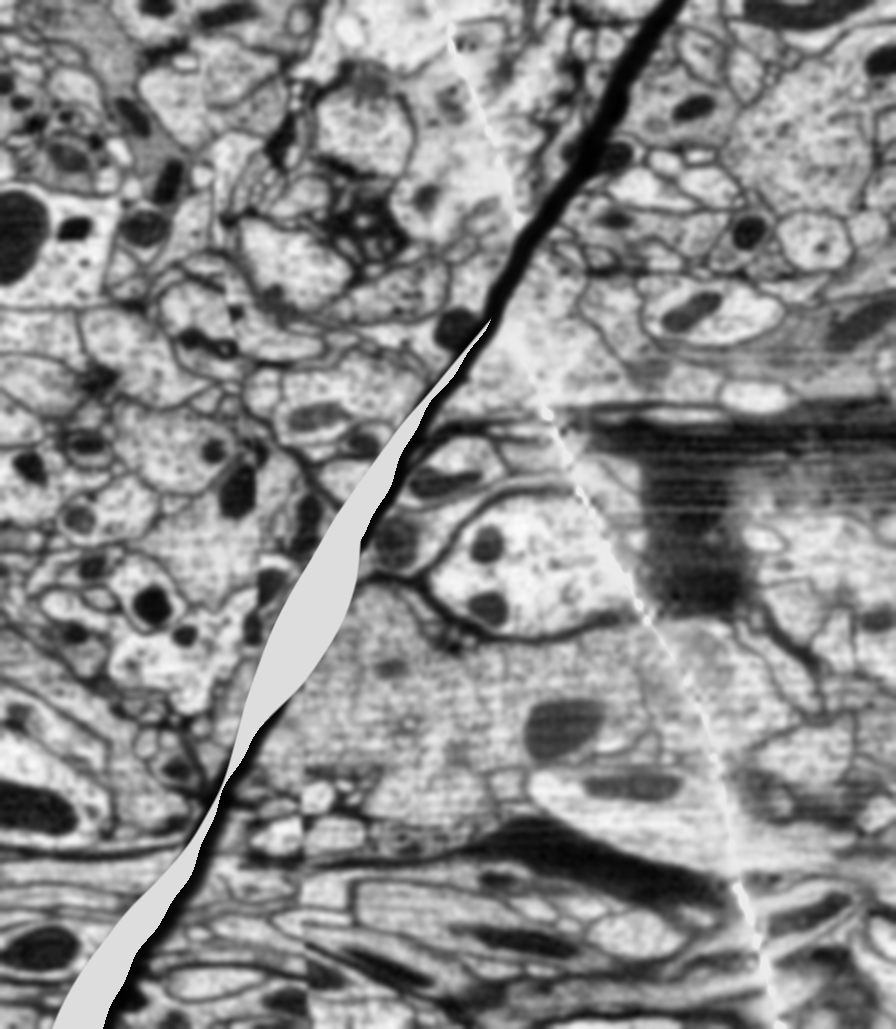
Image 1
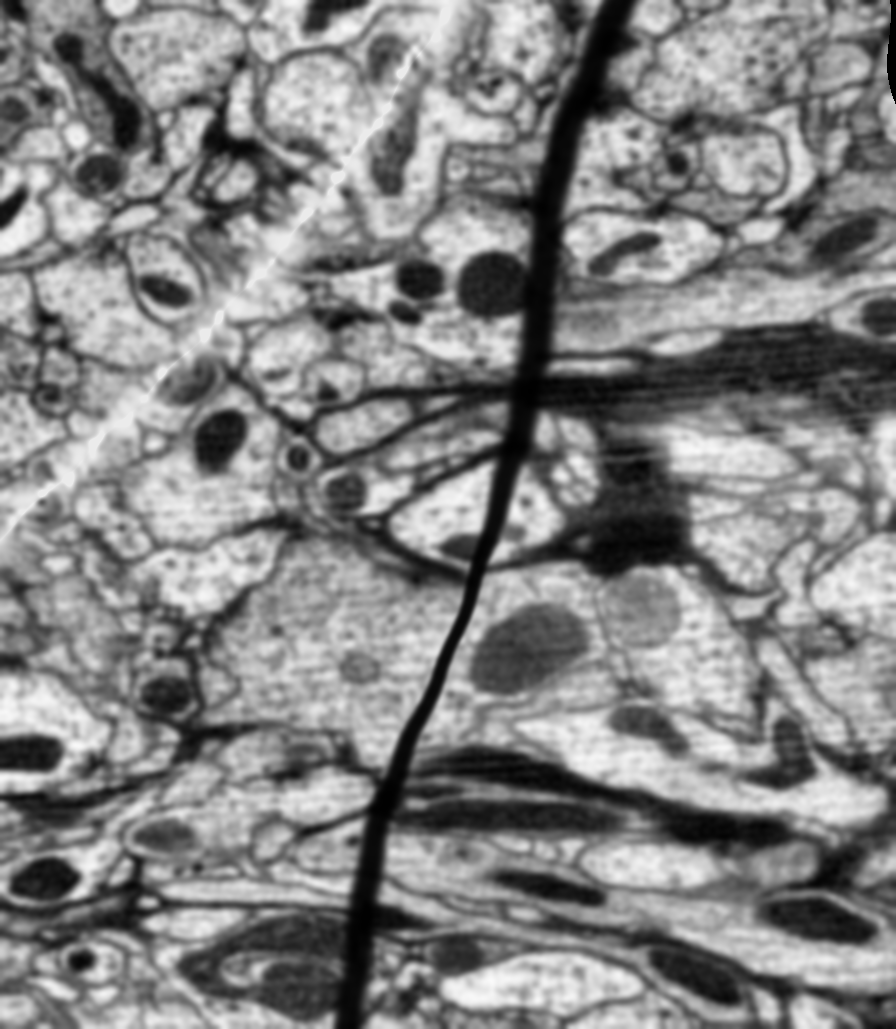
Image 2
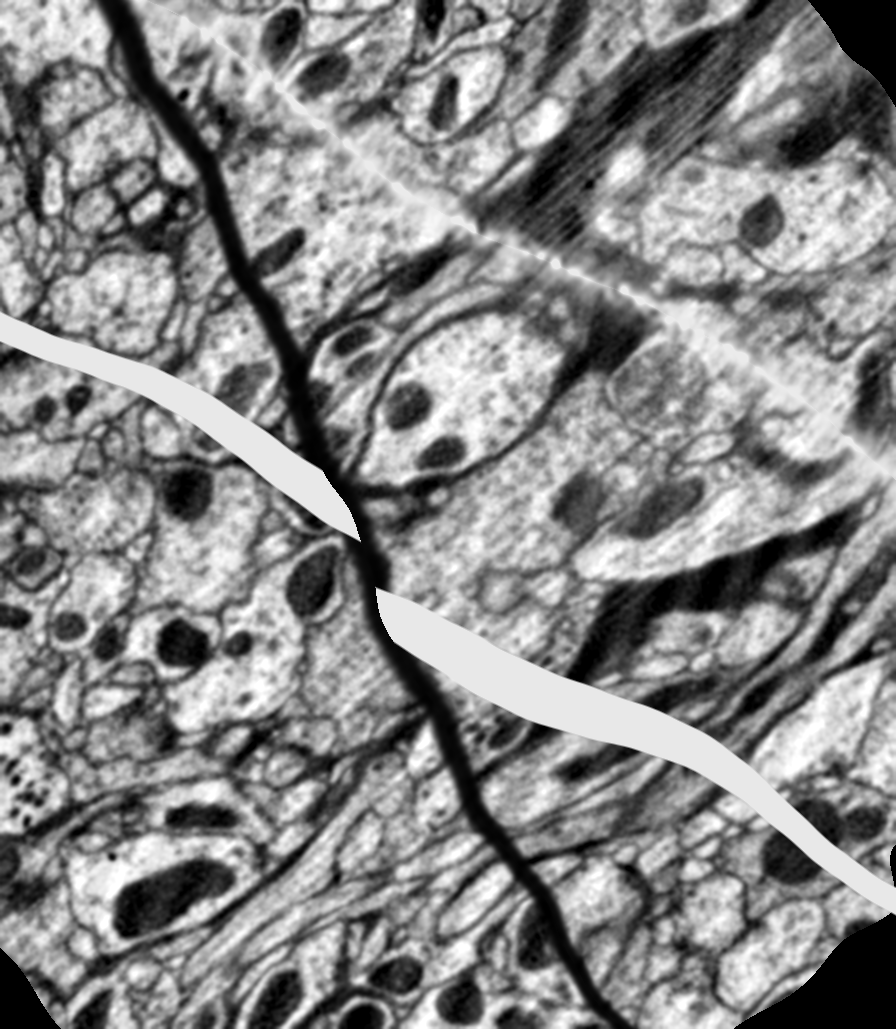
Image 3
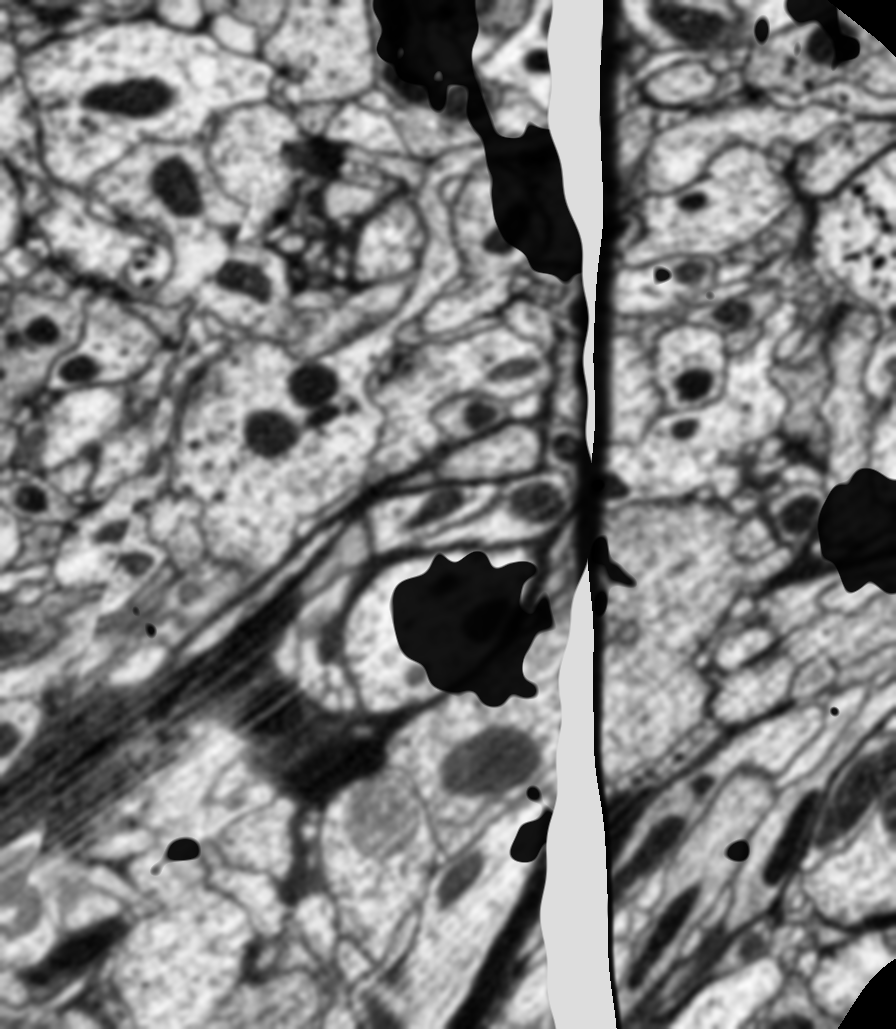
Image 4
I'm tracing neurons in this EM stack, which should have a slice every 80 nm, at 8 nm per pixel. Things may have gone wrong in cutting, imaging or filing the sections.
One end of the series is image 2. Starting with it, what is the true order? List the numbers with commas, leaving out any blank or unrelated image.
2, 4, 1, 3

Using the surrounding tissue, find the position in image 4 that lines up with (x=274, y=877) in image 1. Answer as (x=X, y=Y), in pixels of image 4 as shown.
(x=792, y=673)

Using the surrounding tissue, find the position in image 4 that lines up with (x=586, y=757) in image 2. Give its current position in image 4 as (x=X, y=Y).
(x=504, y=881)

